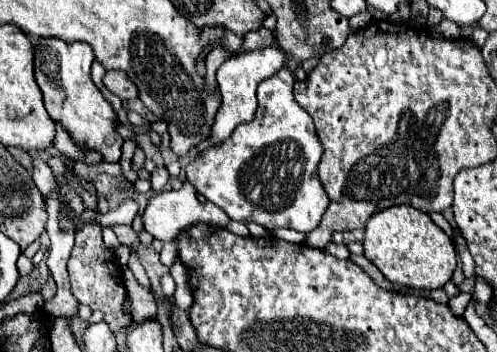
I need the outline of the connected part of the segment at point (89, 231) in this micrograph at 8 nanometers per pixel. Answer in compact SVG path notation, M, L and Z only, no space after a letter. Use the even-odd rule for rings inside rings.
M85 226L81 232L77 232L75 248L67 262L67 268L69 268L71 292L79 304L87 304L91 310L101 310L105 314L105 322L111 326L111 330L123 328L125 322L129 326L129 318L125 320L125 316L121 312L121 304L125 298L125 286L121 282L123 274L121 274L115 254L105 248L99 226Z

